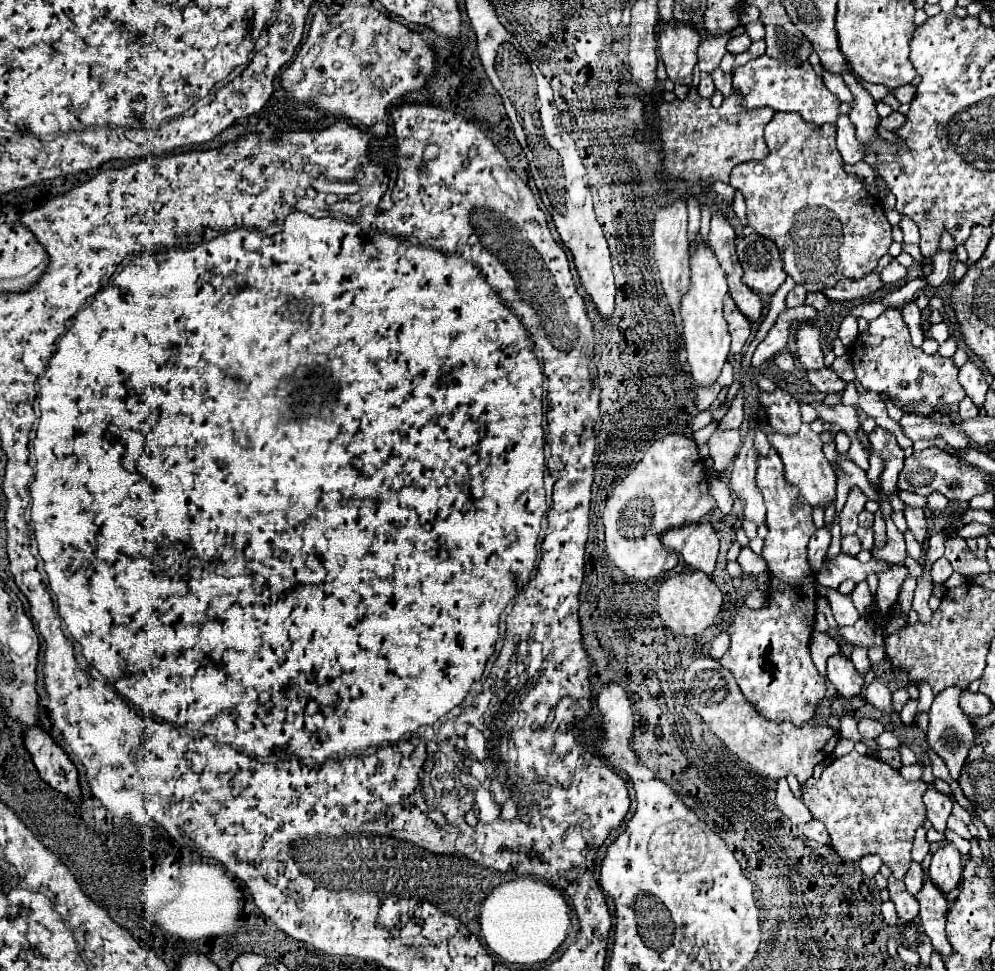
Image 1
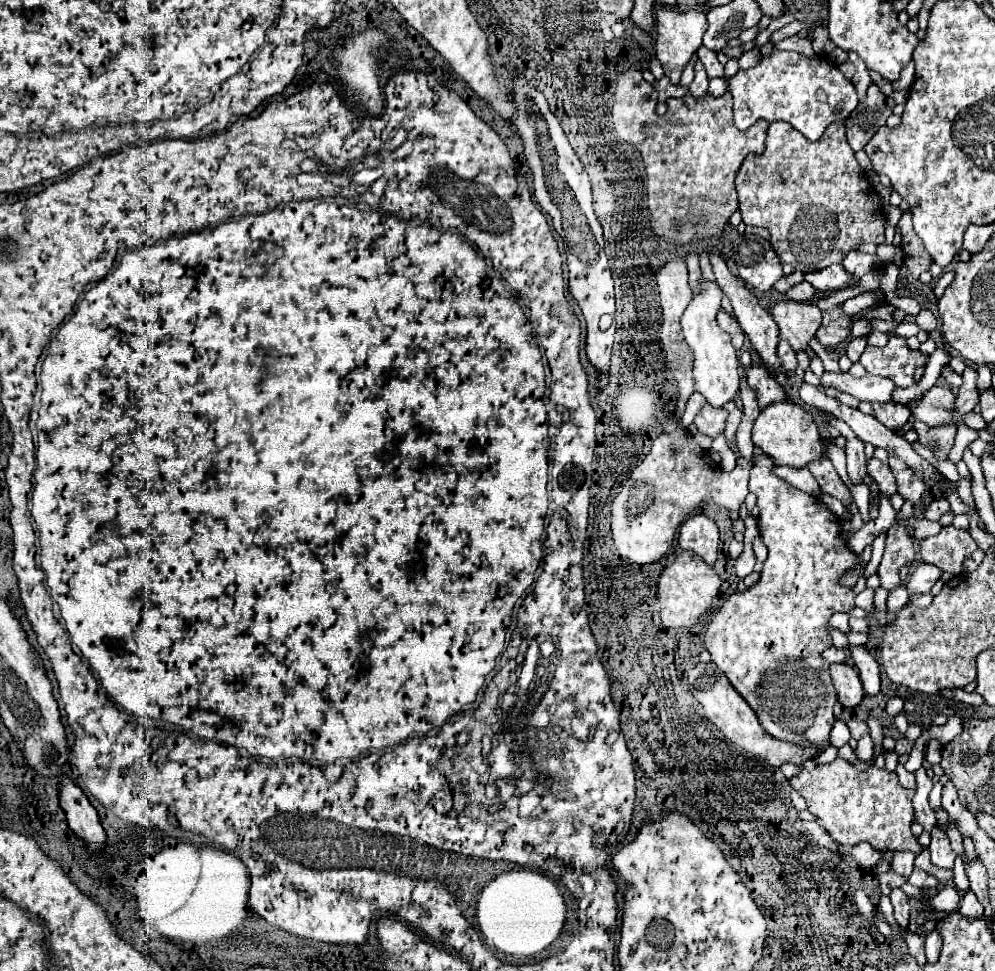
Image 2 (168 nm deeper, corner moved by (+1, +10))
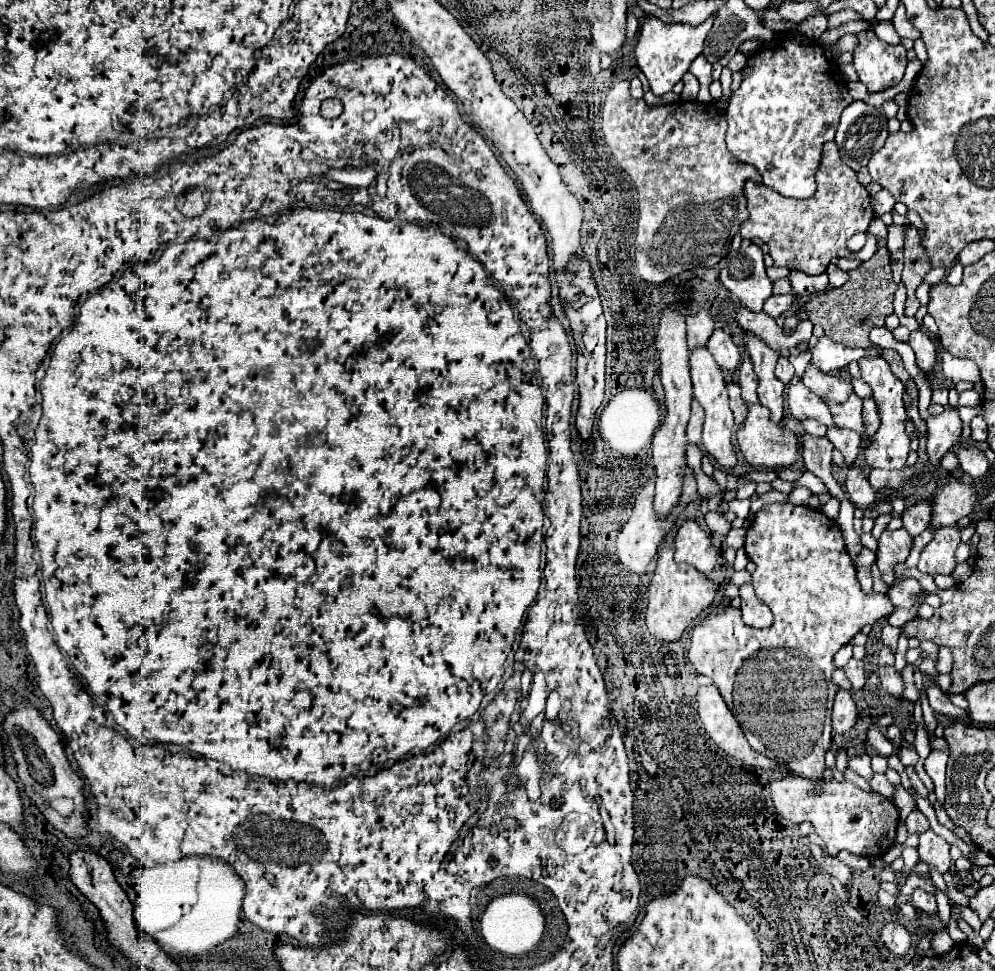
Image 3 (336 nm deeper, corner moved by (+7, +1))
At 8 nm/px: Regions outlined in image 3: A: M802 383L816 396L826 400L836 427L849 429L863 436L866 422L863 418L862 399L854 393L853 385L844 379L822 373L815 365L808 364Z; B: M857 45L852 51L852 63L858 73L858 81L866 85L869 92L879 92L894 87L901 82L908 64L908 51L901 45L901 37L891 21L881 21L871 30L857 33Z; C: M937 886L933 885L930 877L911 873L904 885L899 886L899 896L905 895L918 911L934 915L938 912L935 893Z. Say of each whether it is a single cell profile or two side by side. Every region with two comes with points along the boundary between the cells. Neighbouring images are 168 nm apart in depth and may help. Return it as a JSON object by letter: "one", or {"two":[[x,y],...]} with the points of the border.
{"A":{"two":[[853,392],[842,402],[826,401]]},"B":{"two":[[871,30],[886,42],[900,44]]},"C":{"two":[[933,897],[926,890],[917,888],[908,898]]}}

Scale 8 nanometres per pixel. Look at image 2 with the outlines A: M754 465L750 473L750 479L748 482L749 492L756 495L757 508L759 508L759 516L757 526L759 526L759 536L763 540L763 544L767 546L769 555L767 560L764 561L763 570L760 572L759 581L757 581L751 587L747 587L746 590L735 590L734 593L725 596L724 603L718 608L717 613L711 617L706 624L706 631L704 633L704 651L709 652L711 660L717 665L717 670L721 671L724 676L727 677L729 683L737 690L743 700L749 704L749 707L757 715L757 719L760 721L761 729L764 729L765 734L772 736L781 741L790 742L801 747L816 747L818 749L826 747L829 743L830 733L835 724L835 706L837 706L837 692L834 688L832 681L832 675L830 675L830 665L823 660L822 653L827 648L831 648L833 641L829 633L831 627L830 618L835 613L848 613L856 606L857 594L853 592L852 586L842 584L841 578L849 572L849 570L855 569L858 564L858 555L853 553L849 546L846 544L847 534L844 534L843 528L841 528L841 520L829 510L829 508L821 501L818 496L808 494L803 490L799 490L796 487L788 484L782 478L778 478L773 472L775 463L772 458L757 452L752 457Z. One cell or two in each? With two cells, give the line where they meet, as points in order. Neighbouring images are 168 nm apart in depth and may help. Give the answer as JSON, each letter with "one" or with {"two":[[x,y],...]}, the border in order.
{"A":"one"}

